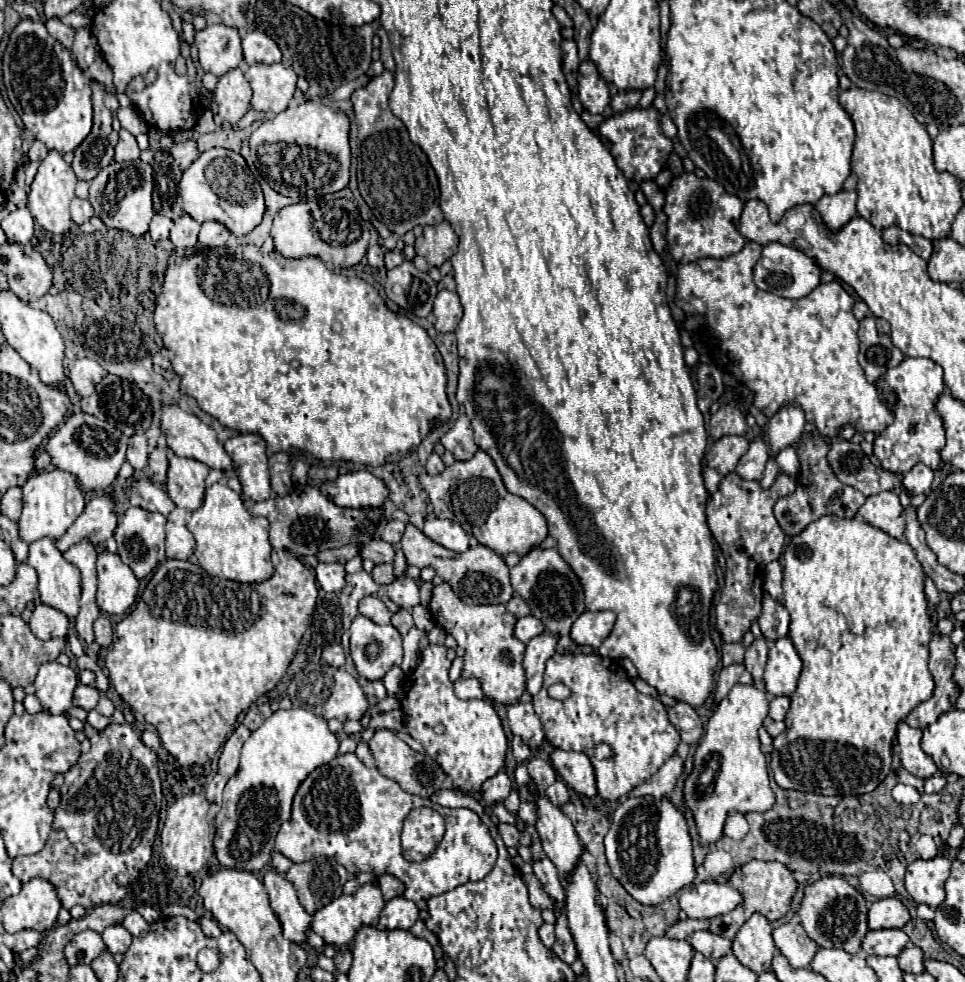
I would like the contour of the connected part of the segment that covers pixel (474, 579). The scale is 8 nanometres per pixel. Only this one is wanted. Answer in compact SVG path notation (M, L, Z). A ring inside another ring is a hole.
M398 510L389 518L405 523L406 528L404 536L400 540L400 546L404 550L406 562L410 566L418 566L418 568L432 566L436 570L436 574L452 586L452 590L460 596L460 600L464 604L506 604L514 596L514 588L510 584L510 570L508 570L504 558L500 554L496 554L494 550L490 550L488 546L476 544L474 548L470 546L466 552L458 554L458 552L442 548L440 544L430 540L422 530L408 524L408 515L404 511Z

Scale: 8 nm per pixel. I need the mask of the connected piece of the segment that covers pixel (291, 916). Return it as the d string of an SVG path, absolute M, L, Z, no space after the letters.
M274 868L264 870L264 886L270 896L270 906L280 918L282 932L292 942L306 942L304 932L310 928L312 916L300 906L292 882L288 882Z

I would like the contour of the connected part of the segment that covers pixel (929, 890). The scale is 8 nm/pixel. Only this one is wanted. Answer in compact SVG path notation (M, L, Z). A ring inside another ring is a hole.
M936 856L932 860L916 860L906 868L906 890L918 904L938 908L944 902L944 882L948 876L948 858Z

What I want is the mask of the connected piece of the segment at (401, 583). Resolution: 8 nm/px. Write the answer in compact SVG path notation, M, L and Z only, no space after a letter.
M400 576L400 578L396 578L392 584L386 586L386 592L388 592L390 600L392 600L394 604L398 604L400 608L412 608L412 606L420 604L418 584L416 584L416 580L412 580L410 576Z

